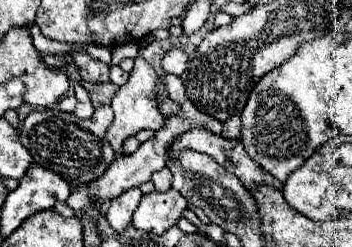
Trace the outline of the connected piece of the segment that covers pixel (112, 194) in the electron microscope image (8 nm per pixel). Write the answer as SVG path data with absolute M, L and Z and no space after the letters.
M166 75L166 77L162 79L162 87L166 87L168 95L182 105L182 115L168 119L166 125L164 125L160 131L156 131L150 141L142 143L136 153L124 155L124 157L118 155L118 157L112 161L112 165L106 169L106 173L102 173L102 177L94 179L90 185L78 185L78 187L74 187L74 189L72 189L72 195L66 199L66 205L68 205L68 207L72 207L74 211L82 213L82 209L86 209L86 207L90 207L90 205L94 205L94 203L112 201L112 199L116 199L120 193L124 193L126 189L138 187L140 183L150 181L152 173L156 173L158 169L162 169L162 167L166 165L166 145L174 143L174 139L176 139L180 133L188 131L190 127L204 127L204 129L208 129L210 133L216 133L216 135L222 131L222 123L220 123L218 119L208 117L206 113L198 111L192 101L188 101L188 97L186 97L186 93L184 93L184 83L180 81L180 77L176 77L176 75Z

